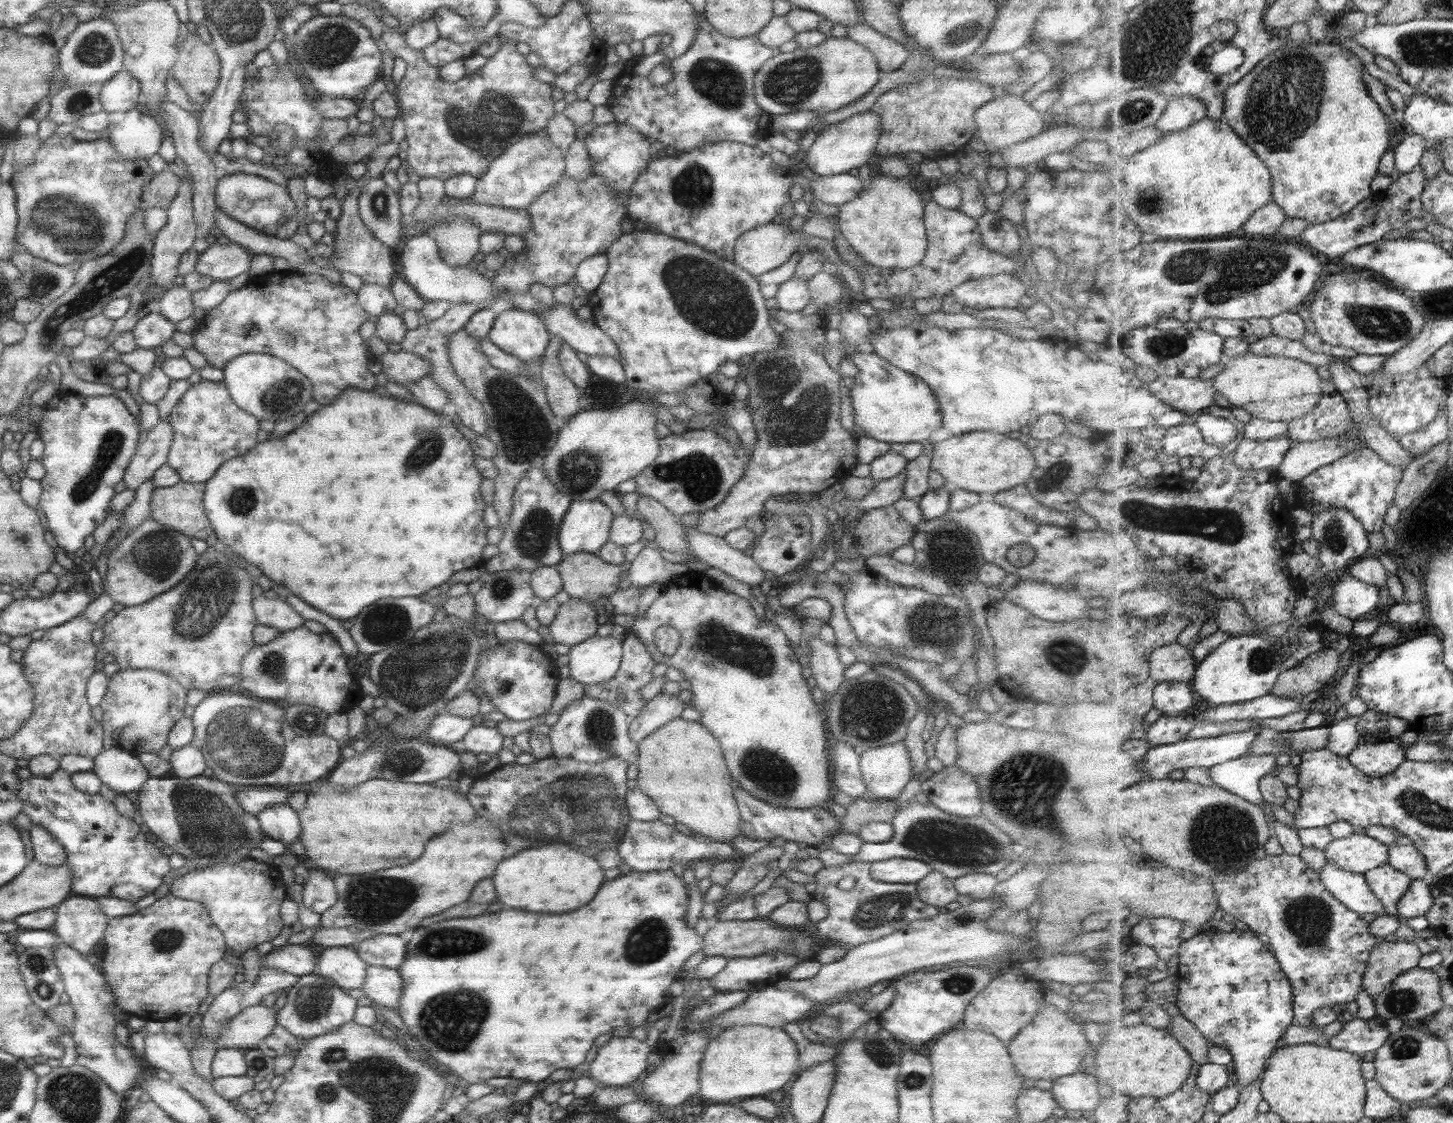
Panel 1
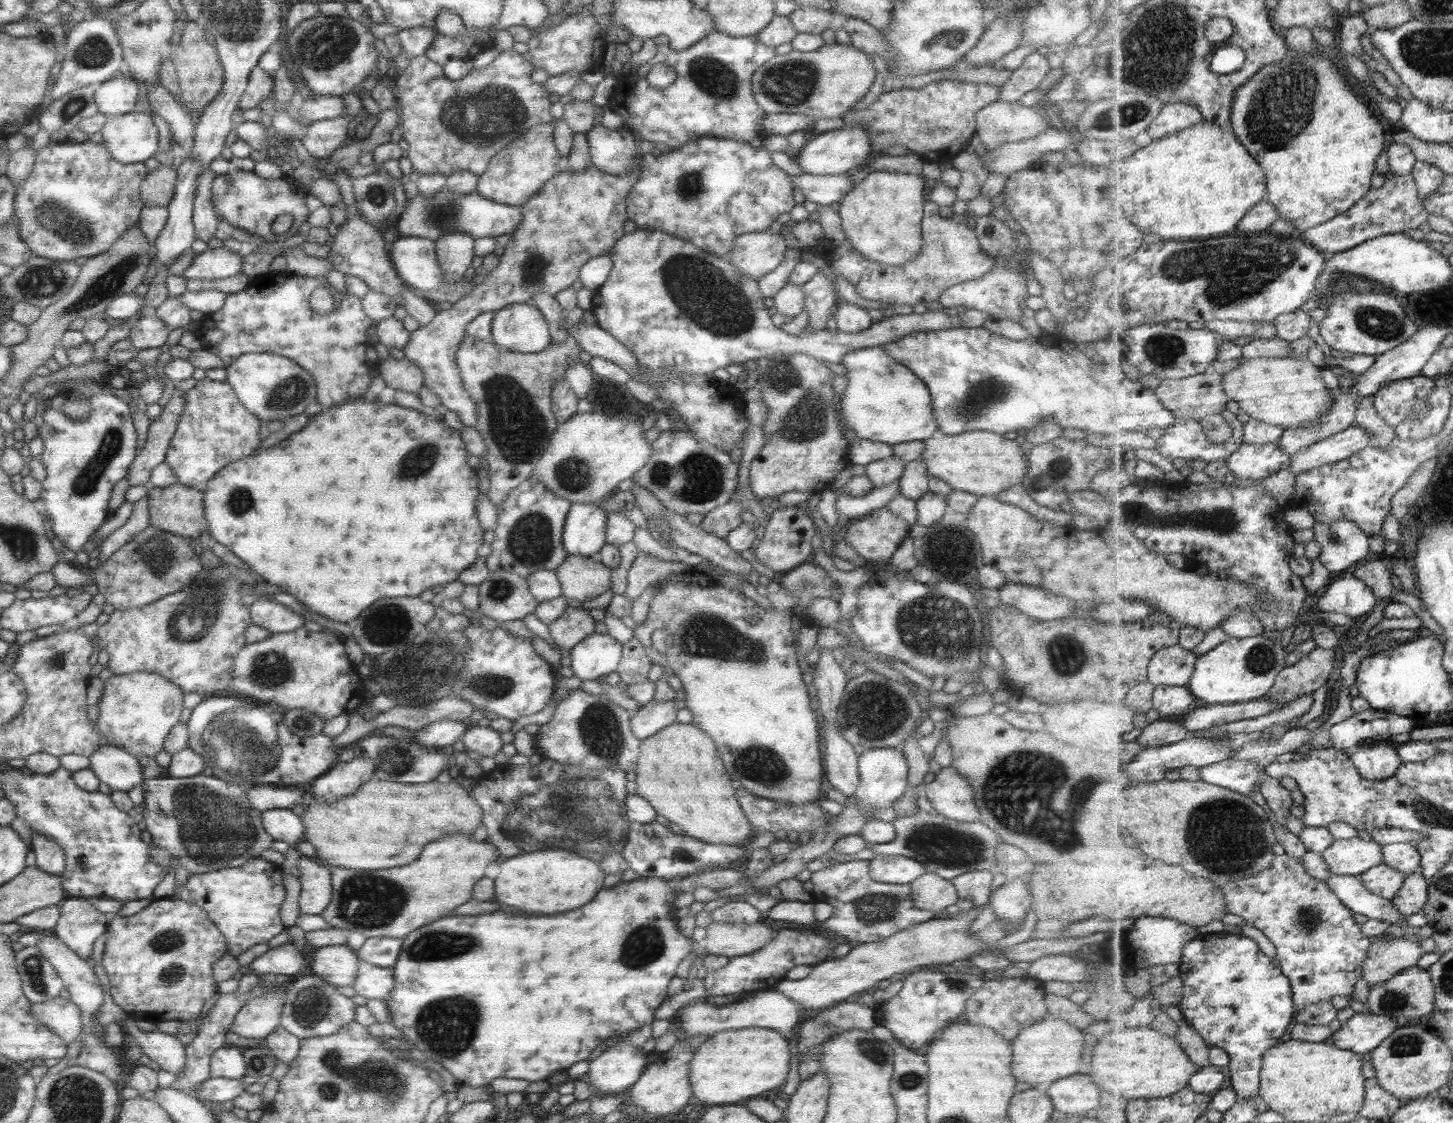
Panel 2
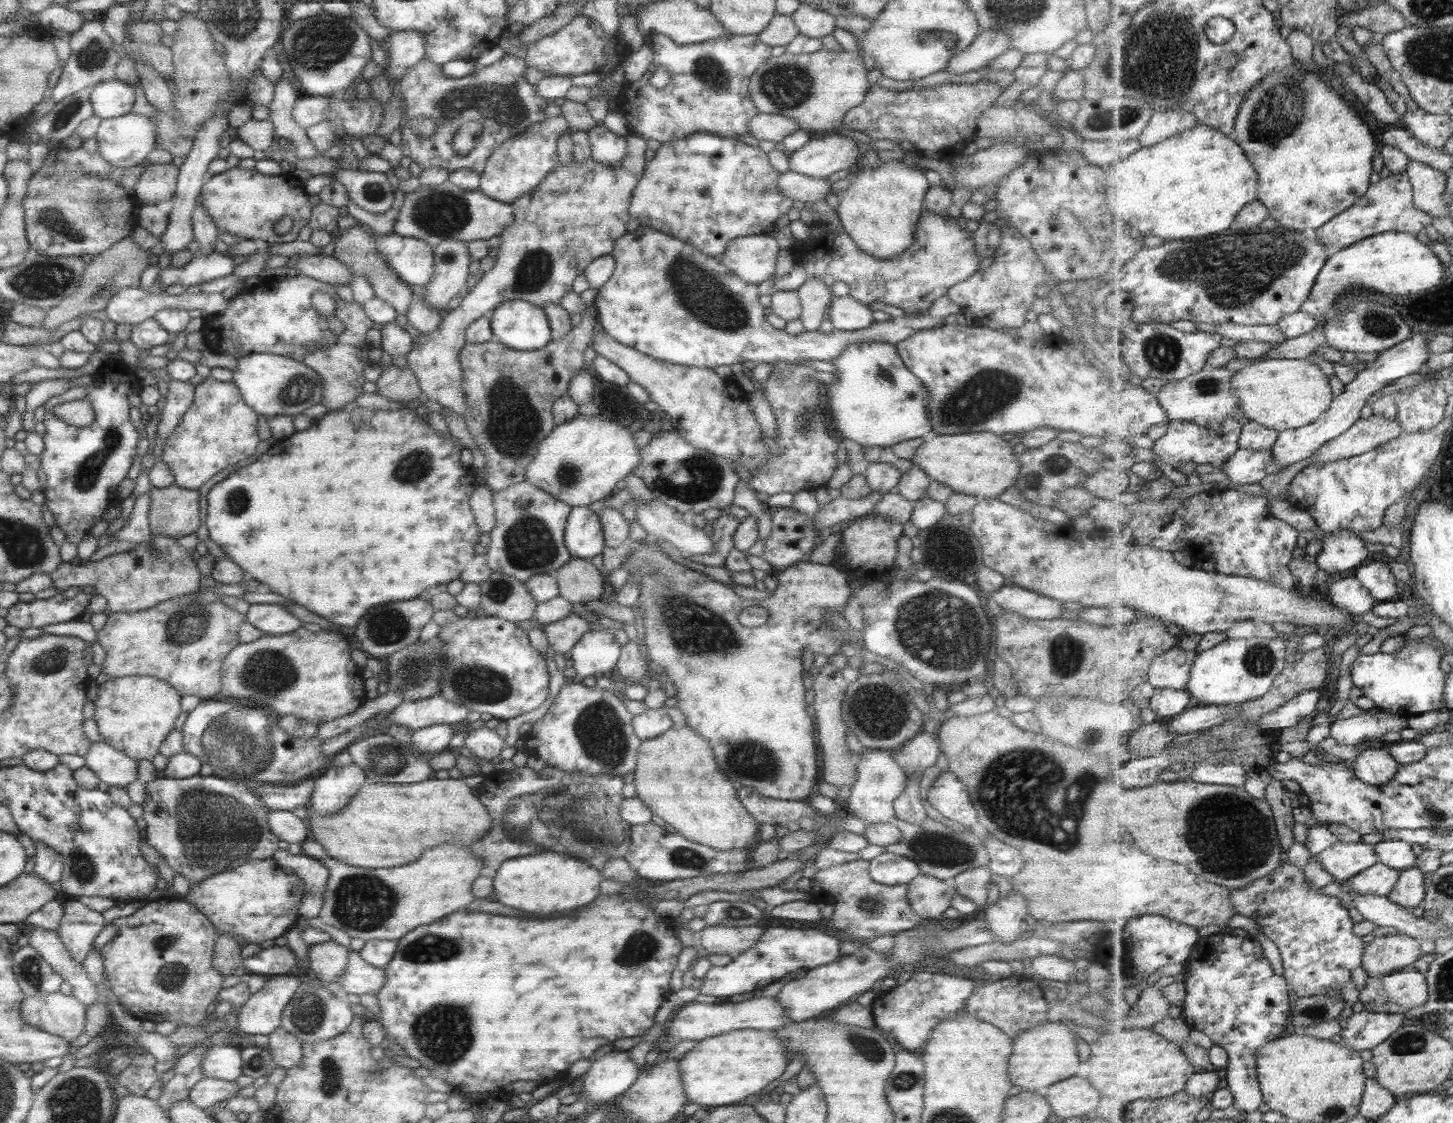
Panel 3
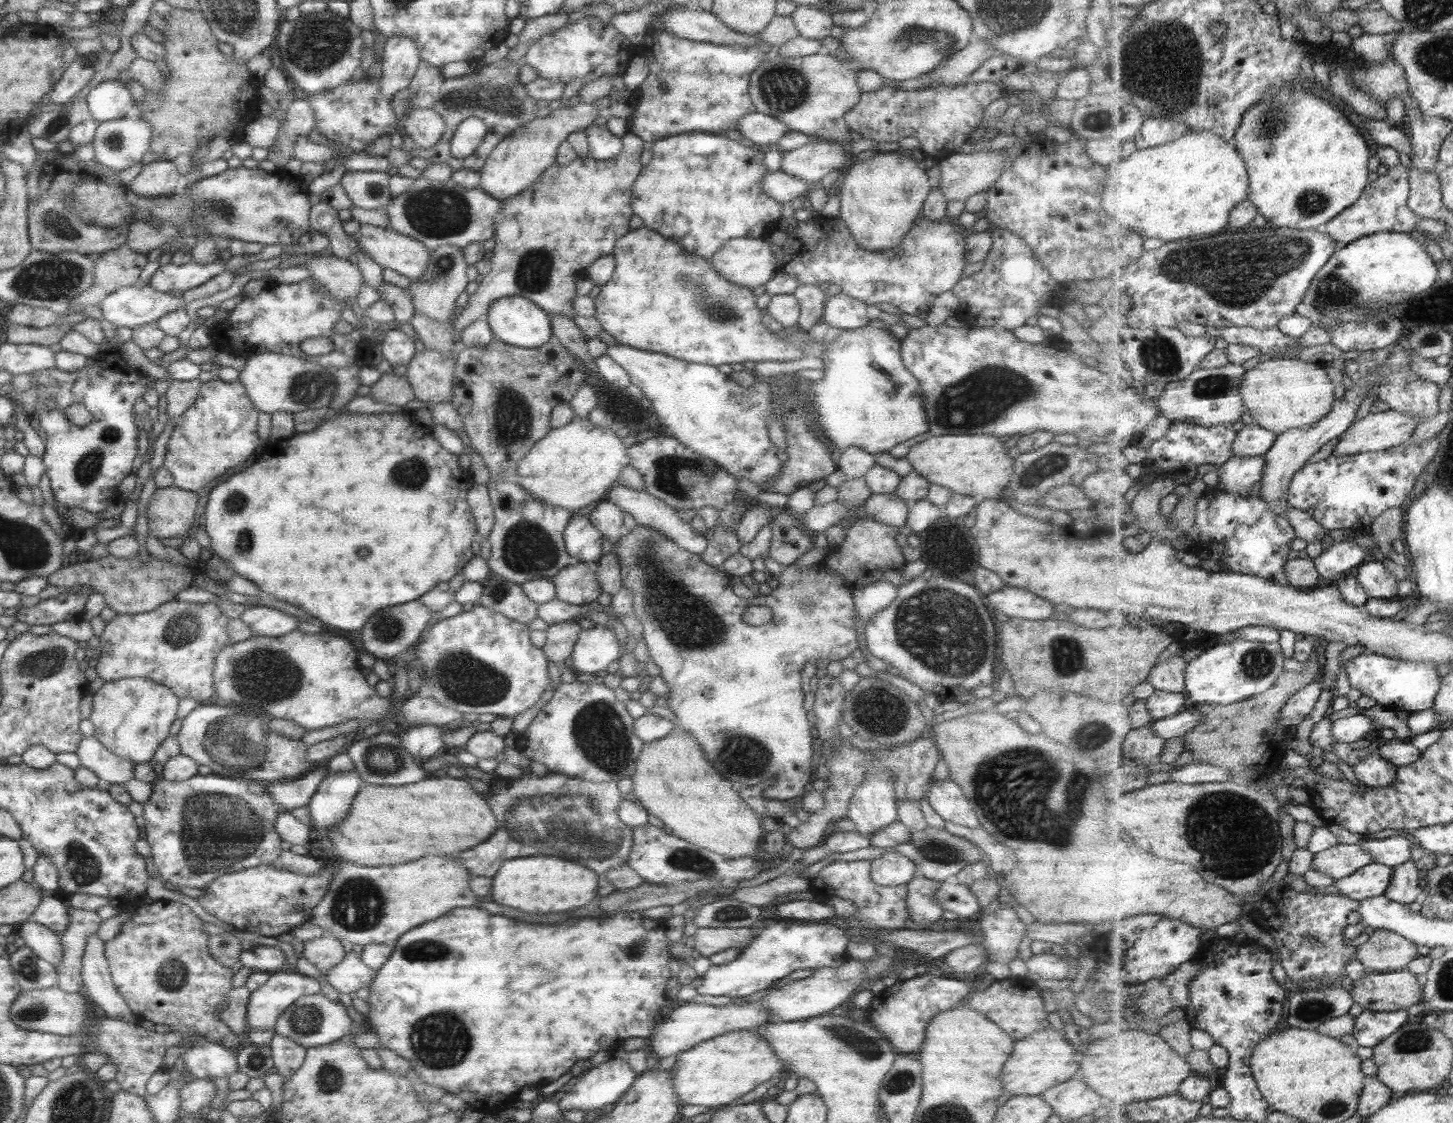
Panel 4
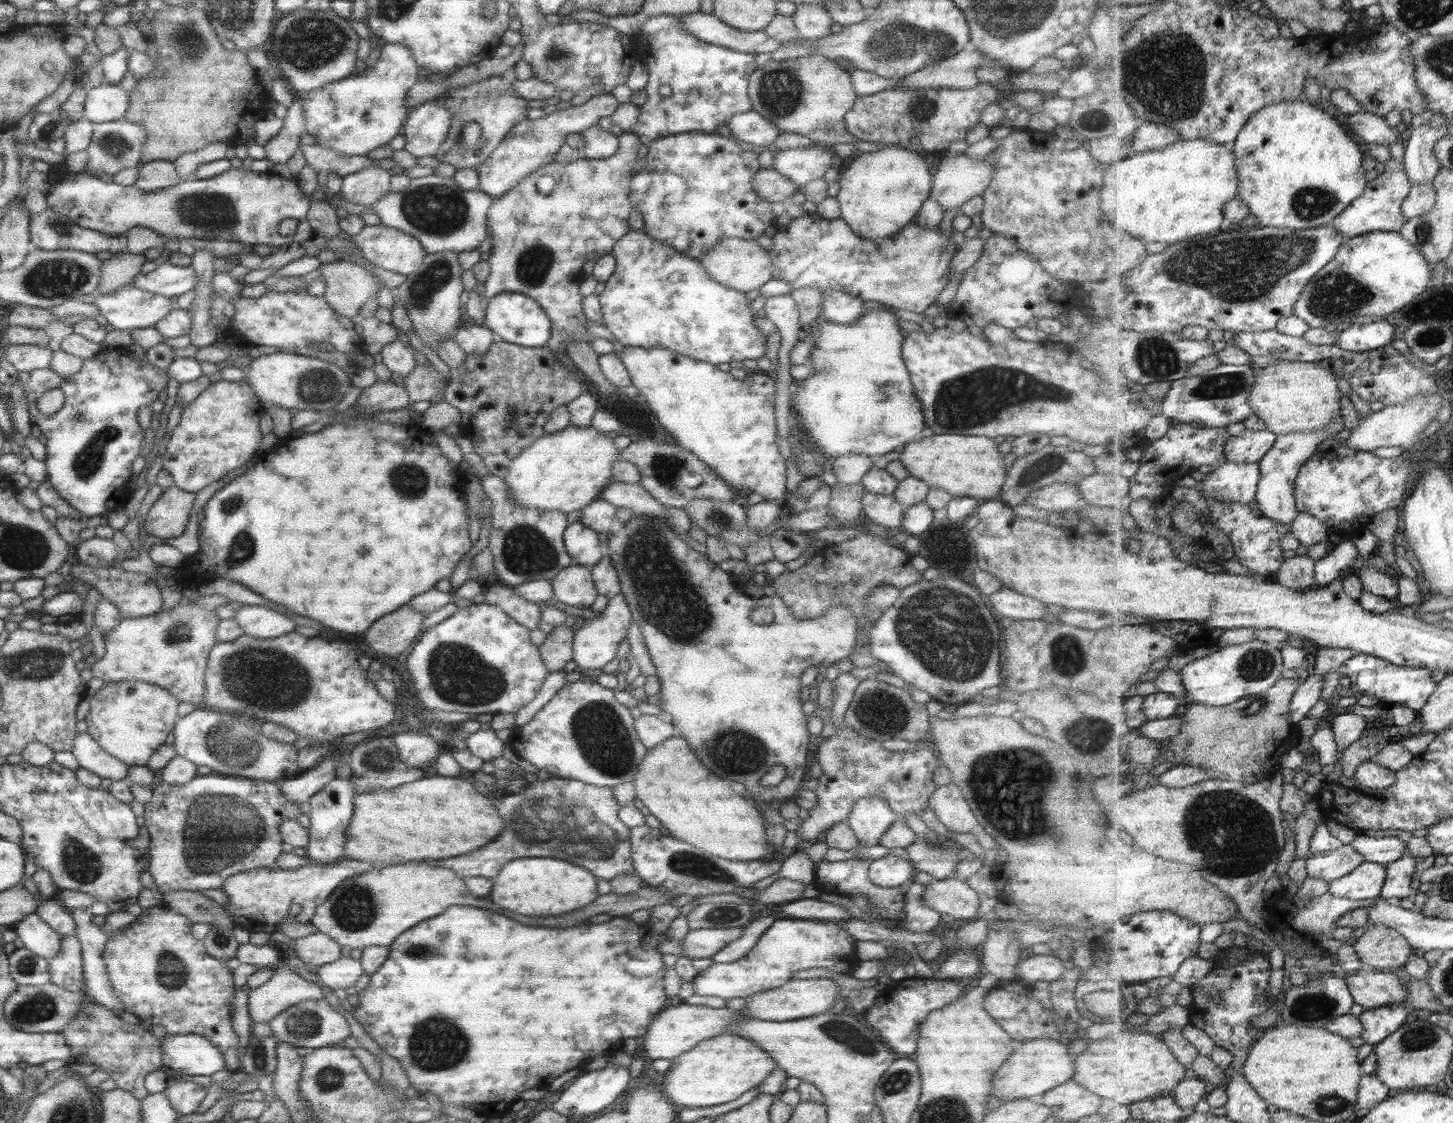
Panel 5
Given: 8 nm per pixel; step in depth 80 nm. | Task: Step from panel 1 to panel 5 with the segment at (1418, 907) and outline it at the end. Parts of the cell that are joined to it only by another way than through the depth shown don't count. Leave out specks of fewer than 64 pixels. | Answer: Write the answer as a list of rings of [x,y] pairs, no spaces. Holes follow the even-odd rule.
[[[1409,851],[1399,860],[1388,862],[1387,876],[1382,888],[1382,898],[1407,898],[1407,896],[1418,896],[1422,889],[1413,888],[1413,874],[1417,866],[1418,858],[1413,857]]]

